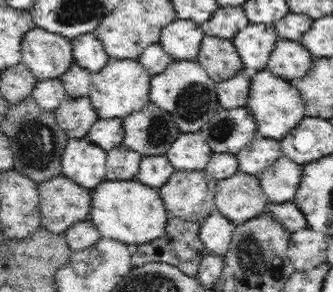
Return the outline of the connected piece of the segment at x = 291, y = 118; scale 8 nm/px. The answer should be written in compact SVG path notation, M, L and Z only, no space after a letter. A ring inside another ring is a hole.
M267 68L250 79L247 106L257 124L259 136L281 141L305 117L305 102L290 80L272 74Z

